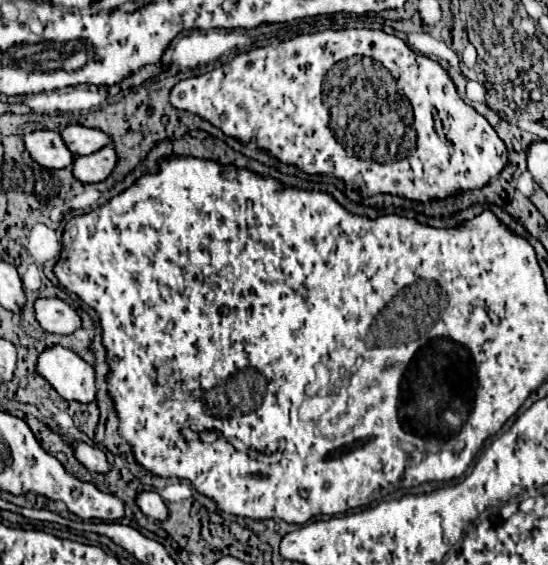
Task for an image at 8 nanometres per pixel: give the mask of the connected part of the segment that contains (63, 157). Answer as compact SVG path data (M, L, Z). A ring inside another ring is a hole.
M32 131L24 135L24 147L28 155L42 167L64 169L72 165L72 153L64 145L58 131Z

